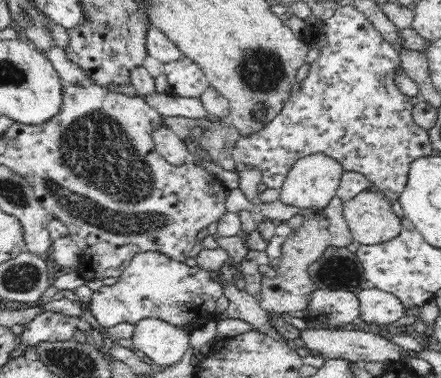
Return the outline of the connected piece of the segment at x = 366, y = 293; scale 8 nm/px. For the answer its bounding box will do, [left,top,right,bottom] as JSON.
[357,287,407,324]

